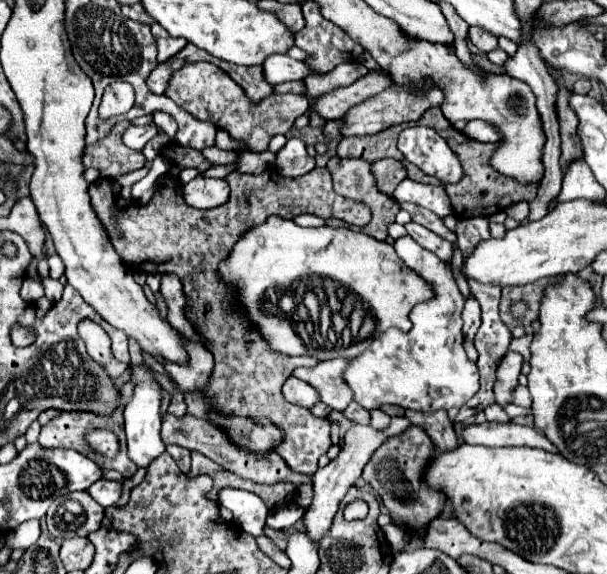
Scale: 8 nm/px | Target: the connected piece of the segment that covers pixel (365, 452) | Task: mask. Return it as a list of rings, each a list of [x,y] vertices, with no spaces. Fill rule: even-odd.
[[[392,417],[390,425],[382,431],[374,429],[372,425],[358,425],[354,423],[346,435],[344,435],[344,441],[342,441],[342,449],[340,449],[340,455],[330,461],[324,469],[318,469],[312,477],[312,485],[314,485],[314,497],[312,497],[312,503],[310,507],[304,509],[304,519],[302,519],[302,525],[304,525],[304,533],[314,541],[314,543],[320,543],[320,539],[330,531],[332,527],[332,519],[334,519],[334,513],[338,511],[338,505],[342,501],[342,497],[346,495],[346,491],[356,483],[356,479],[362,475],[362,469],[366,465],[366,461],[372,457],[374,449],[378,449],[388,437],[394,437],[402,431],[406,431],[410,425],[410,421],[406,417]]]

